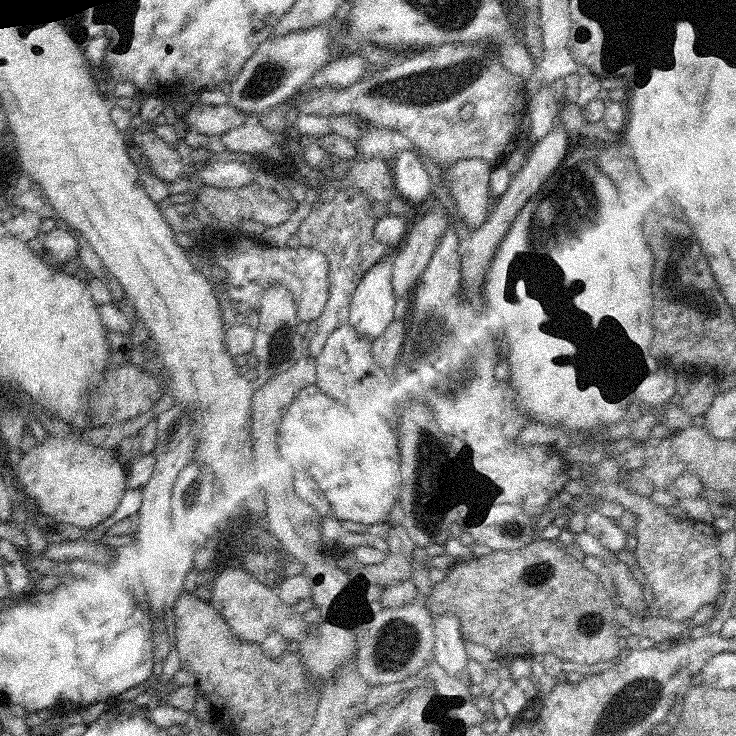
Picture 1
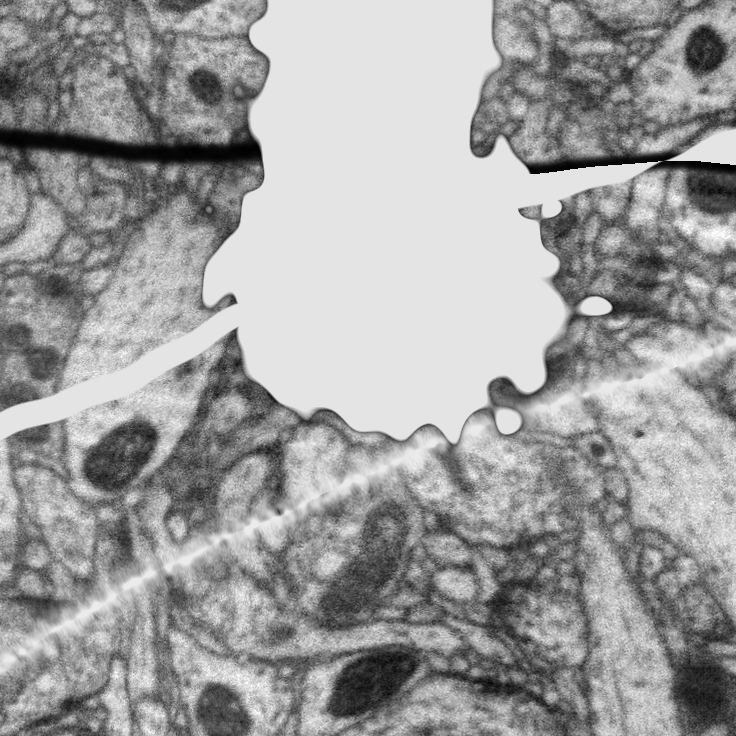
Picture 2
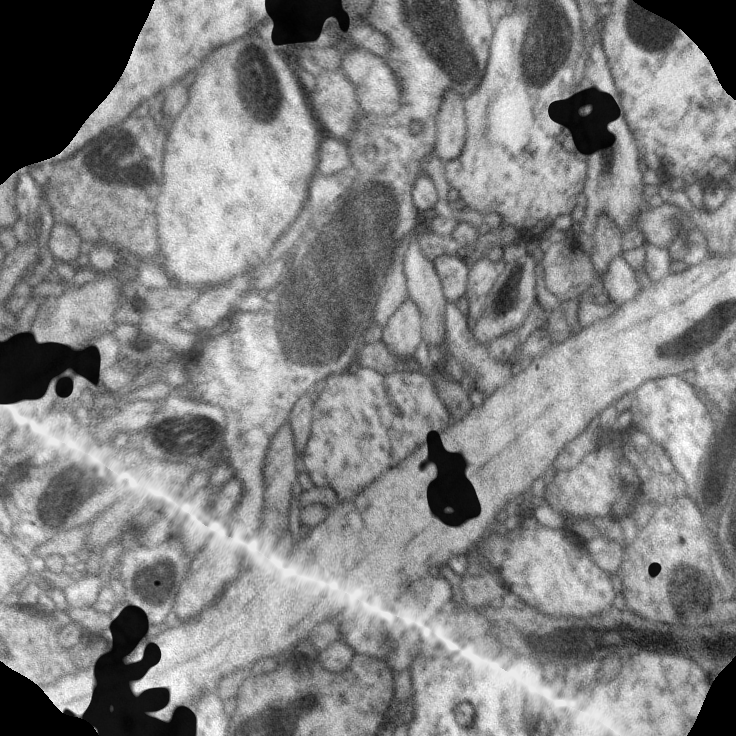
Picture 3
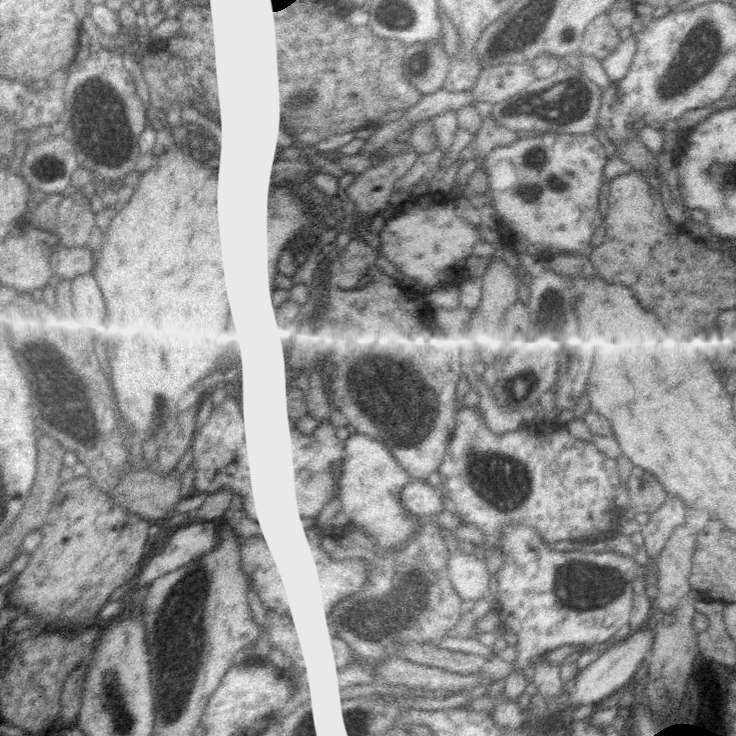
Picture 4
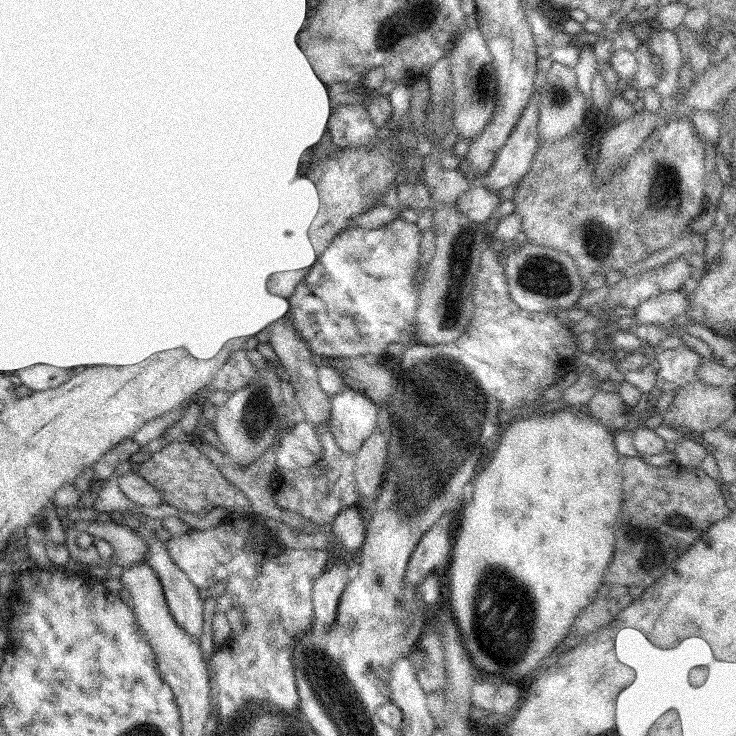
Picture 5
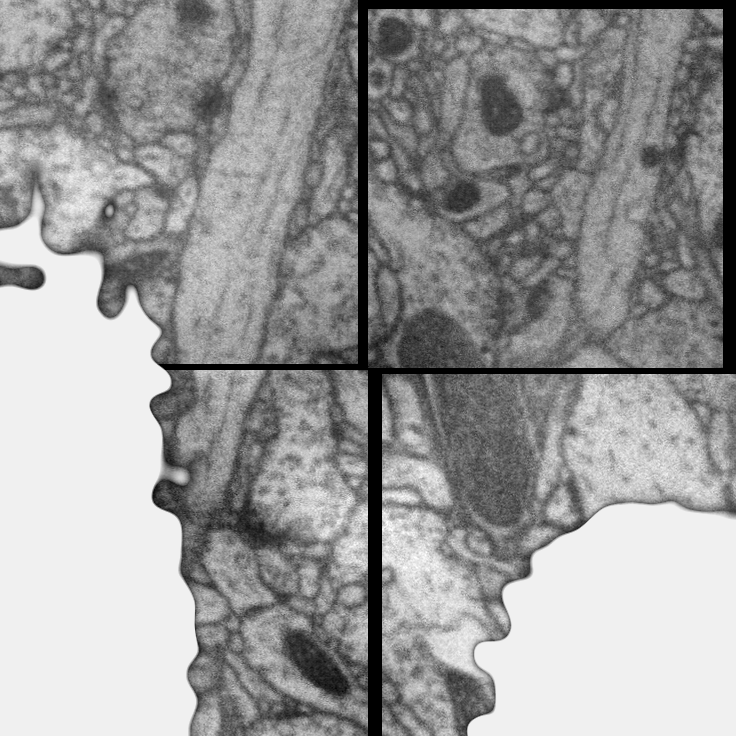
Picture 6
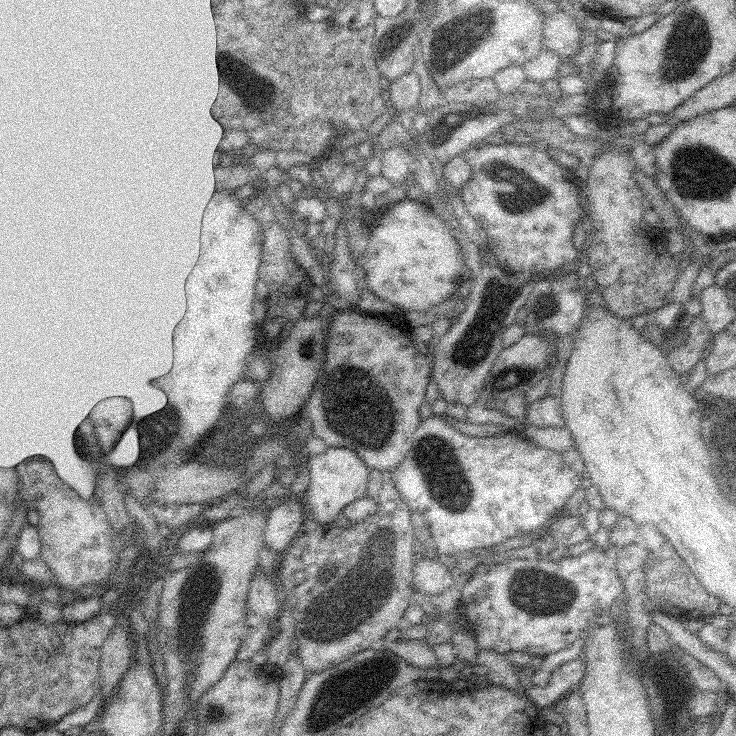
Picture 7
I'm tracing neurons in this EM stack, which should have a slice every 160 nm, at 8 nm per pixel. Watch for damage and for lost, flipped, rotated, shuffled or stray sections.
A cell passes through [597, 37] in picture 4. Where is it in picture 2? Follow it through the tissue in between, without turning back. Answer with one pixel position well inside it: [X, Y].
[565, 20]

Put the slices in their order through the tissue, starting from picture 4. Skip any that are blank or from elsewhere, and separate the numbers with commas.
4, 7, 2, 1, 5, 3, 6

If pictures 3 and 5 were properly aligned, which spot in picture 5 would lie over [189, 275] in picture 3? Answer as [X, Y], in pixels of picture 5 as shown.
[578, 440]

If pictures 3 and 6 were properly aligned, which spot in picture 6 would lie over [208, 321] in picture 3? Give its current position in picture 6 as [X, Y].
[526, 300]

